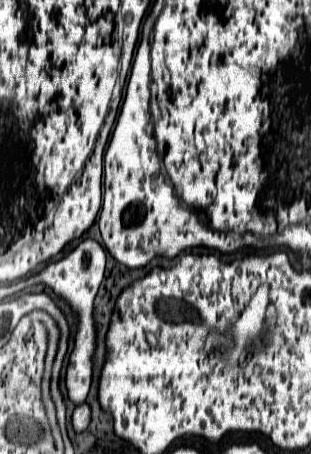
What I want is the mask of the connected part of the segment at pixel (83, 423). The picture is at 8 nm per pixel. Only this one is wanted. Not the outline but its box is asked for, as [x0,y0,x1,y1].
[72,403,90,433]

